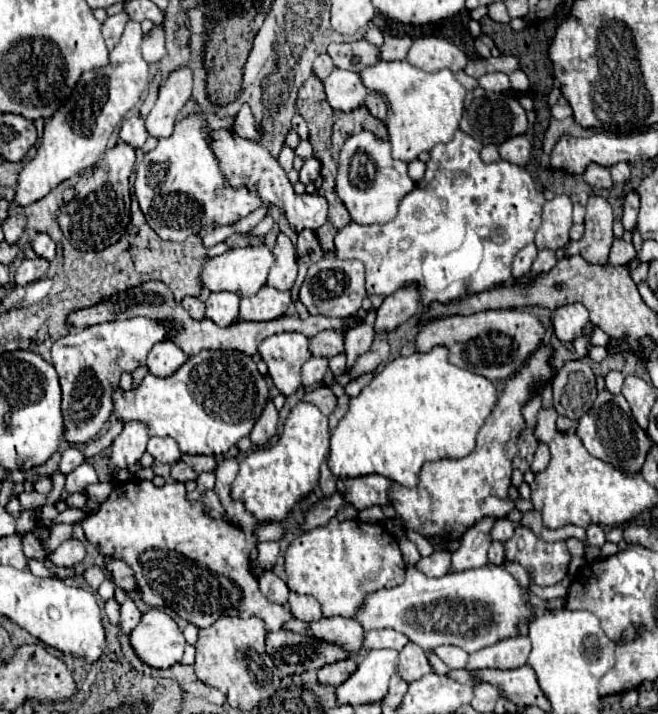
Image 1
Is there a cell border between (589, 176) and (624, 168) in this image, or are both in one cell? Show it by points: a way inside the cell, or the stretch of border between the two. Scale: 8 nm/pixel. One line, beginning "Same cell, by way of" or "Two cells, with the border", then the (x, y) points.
Two cells, with the border (609, 168), (610, 173), (612, 174), (612, 179), (615, 181), (616, 185)

